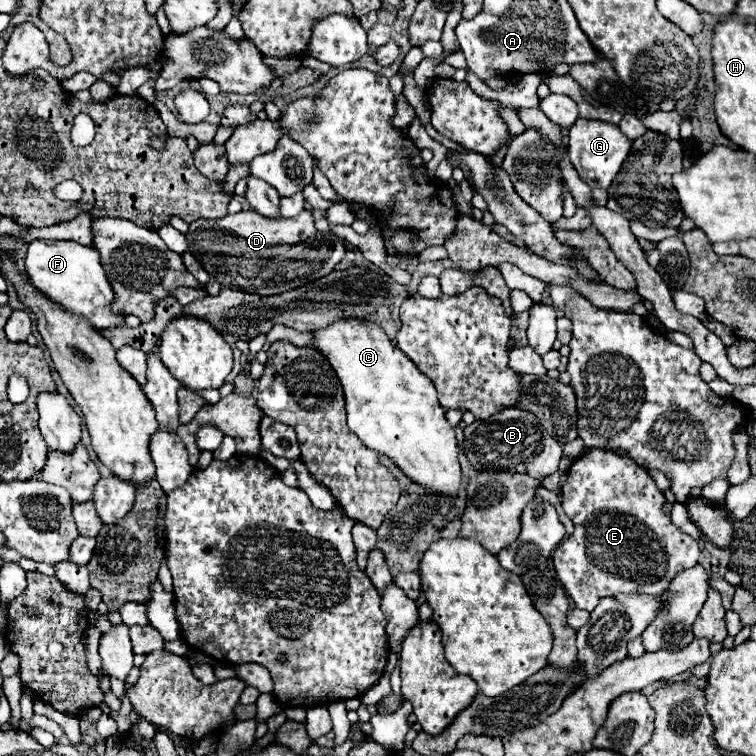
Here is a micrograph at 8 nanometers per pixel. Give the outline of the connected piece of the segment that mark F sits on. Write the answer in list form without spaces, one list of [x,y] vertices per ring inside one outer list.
[[[36,239],[36,241],[28,243],[26,275],[28,275],[30,283],[40,293],[44,293],[52,303],[60,305],[70,315],[88,319],[98,331],[114,327],[114,325],[124,325],[124,317],[114,315],[110,311],[110,303],[112,303],[114,295],[112,295],[112,287],[106,279],[106,273],[100,265],[98,251],[94,247],[86,247],[76,241]]]

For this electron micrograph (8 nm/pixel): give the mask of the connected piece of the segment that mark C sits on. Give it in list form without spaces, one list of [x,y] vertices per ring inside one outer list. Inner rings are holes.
[[[346,319],[314,331],[318,347],[344,387],[348,427],[376,453],[384,453],[414,483],[448,499],[458,497],[462,481],[458,441],[446,421],[432,381],[374,323]]]

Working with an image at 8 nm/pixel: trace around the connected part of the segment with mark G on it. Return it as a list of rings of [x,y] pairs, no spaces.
[[[576,119],[576,123],[568,131],[568,157],[578,171],[580,179],[590,185],[592,189],[608,189],[614,181],[616,173],[620,171],[628,151],[630,151],[630,139],[620,133],[616,125],[600,123],[594,119]]]

